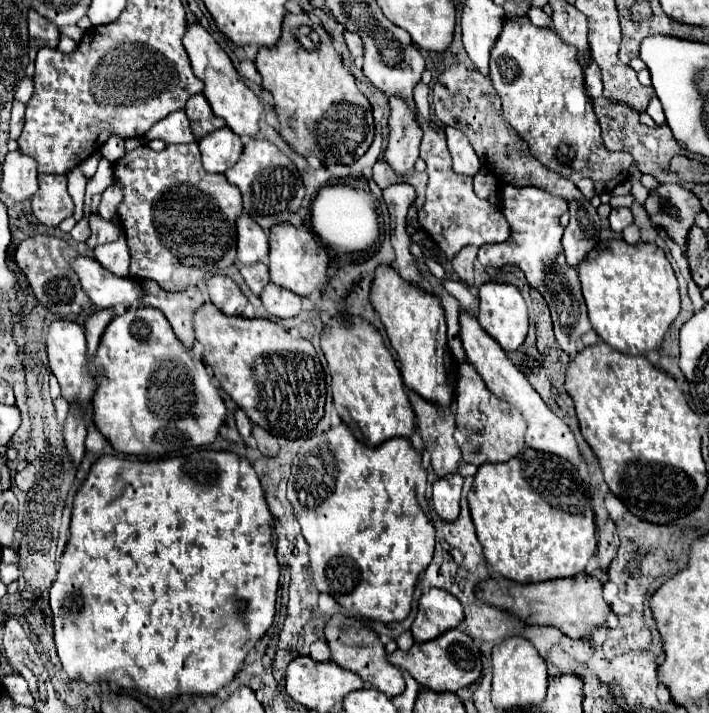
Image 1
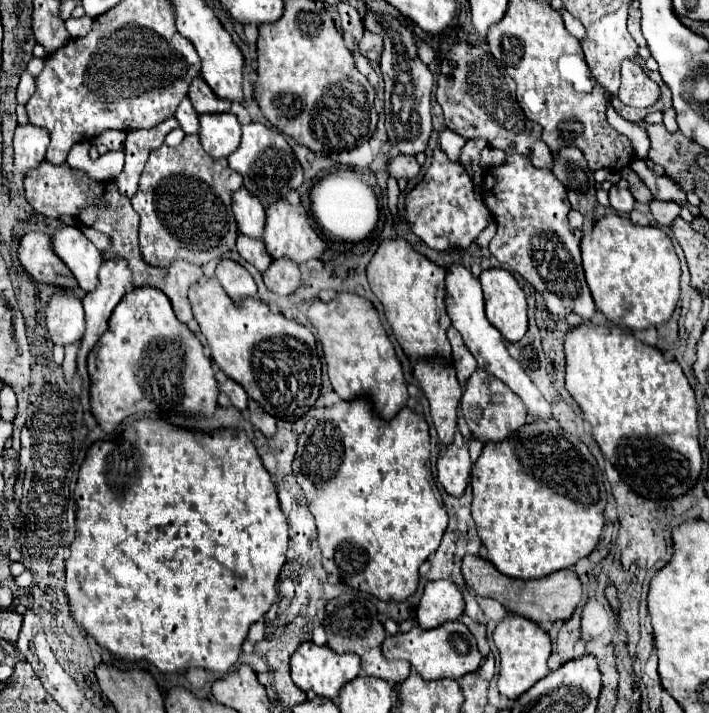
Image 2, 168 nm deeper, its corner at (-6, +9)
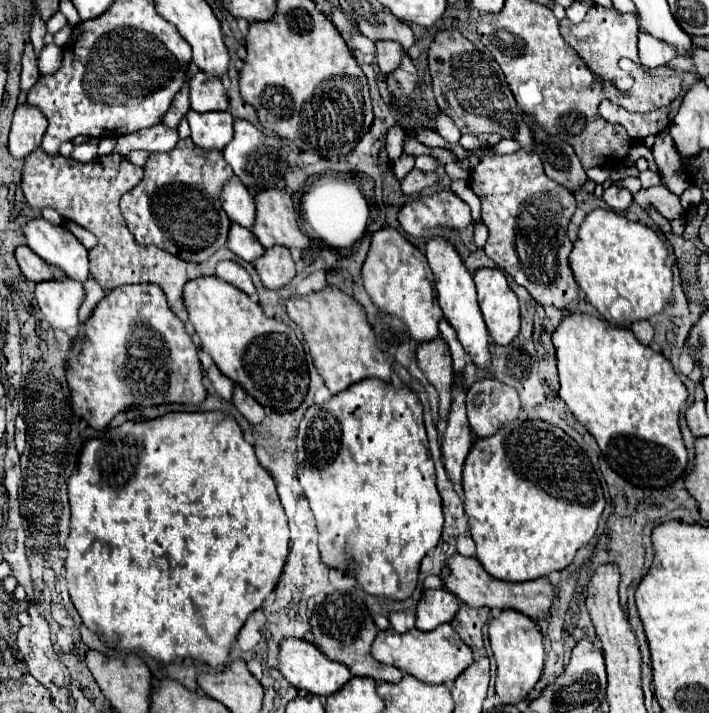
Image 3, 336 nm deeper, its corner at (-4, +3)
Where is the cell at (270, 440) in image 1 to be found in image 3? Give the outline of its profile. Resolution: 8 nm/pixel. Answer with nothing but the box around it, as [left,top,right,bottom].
[233,384,265,424]

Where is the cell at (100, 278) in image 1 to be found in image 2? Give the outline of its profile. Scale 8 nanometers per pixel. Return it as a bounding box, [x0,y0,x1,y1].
[53,226,103,292]

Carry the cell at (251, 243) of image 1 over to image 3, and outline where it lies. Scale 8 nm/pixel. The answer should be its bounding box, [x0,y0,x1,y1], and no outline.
[221,176,255,228]

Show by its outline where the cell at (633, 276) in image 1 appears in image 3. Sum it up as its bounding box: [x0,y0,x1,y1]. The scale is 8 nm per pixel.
[569,210,673,328]

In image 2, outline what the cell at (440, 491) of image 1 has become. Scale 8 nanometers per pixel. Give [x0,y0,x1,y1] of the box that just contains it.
[437,444,471,498]

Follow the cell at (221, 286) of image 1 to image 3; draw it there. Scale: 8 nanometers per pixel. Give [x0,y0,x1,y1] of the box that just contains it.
[217,260,255,294]

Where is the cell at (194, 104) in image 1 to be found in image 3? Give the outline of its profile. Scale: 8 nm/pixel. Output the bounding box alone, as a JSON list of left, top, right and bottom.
[189,72,229,112]

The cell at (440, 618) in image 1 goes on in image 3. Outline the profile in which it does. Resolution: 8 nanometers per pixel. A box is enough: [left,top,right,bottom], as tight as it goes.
[415,590,459,630]

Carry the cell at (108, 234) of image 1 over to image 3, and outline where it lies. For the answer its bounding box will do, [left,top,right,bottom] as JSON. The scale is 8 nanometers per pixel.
[63,220,97,250]

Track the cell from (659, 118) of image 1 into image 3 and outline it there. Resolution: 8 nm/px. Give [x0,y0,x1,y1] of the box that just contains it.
[653,132,689,196]

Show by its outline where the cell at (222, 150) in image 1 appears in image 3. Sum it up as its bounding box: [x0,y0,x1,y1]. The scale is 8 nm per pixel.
[187,112,233,150]

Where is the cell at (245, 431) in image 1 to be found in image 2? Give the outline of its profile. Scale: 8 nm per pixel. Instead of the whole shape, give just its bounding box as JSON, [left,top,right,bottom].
[221,380,249,412]

